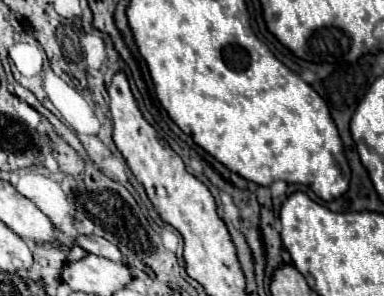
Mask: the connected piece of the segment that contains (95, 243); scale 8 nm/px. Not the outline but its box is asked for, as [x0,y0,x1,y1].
[77,235,123,261]

